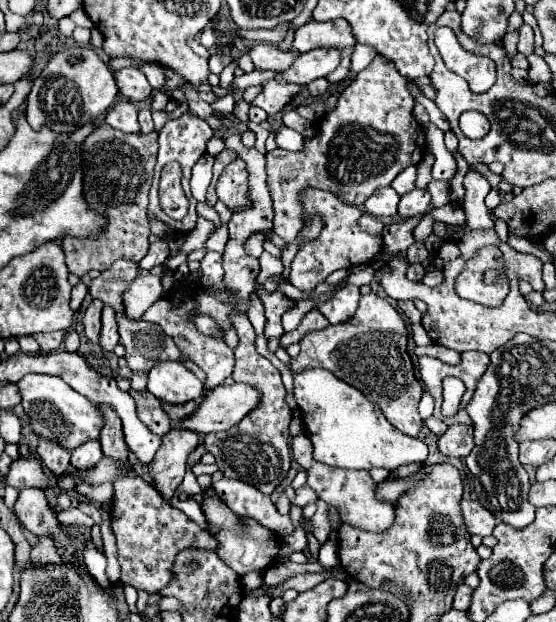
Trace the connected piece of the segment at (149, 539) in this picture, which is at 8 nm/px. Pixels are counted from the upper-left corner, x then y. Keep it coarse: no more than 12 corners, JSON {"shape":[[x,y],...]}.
{"shape":[[134,473],[114,483],[120,581],[172,581],[182,549],[216,539]]}

